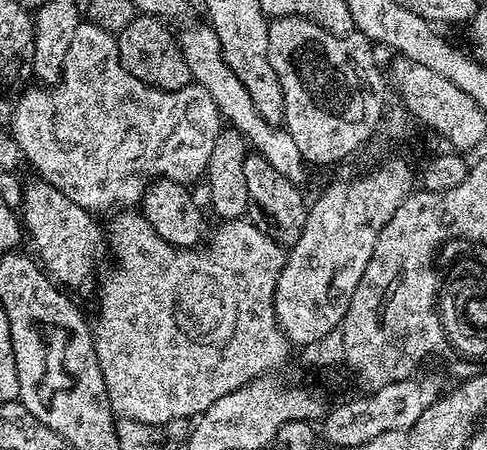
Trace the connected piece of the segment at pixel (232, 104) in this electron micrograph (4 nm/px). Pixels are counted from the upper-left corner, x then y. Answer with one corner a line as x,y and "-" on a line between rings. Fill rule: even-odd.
208,24
202,26
189,26
185,31
179,34
179,47
183,60
187,62
187,68
191,68
191,76
196,85
207,88
211,92
211,98
219,108
222,119
232,129
239,131
245,137
246,143
256,153
266,158
271,167
281,172
287,180
296,184
303,183
305,178
305,169
307,163
303,152
299,152
299,147
295,145
295,140
280,125
263,120
259,112
255,112
255,104
251,104
251,96
247,96
247,88
235,72
223,60
223,52
219,44
219,36

